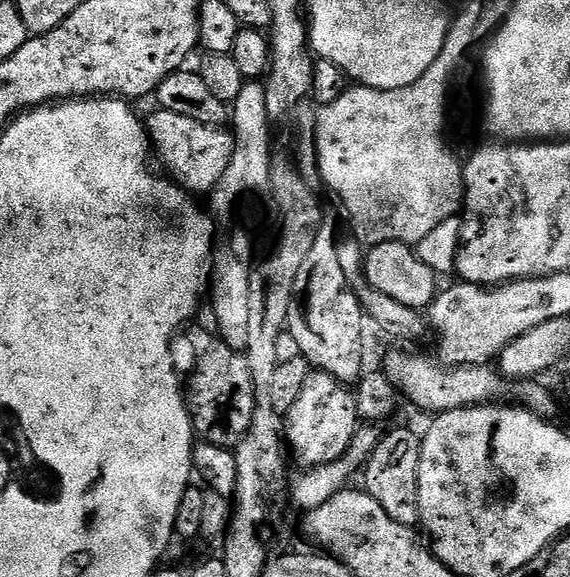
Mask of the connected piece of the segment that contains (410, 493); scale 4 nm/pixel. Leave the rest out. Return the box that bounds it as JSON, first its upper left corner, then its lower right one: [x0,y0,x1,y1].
[364,429,422,526]

